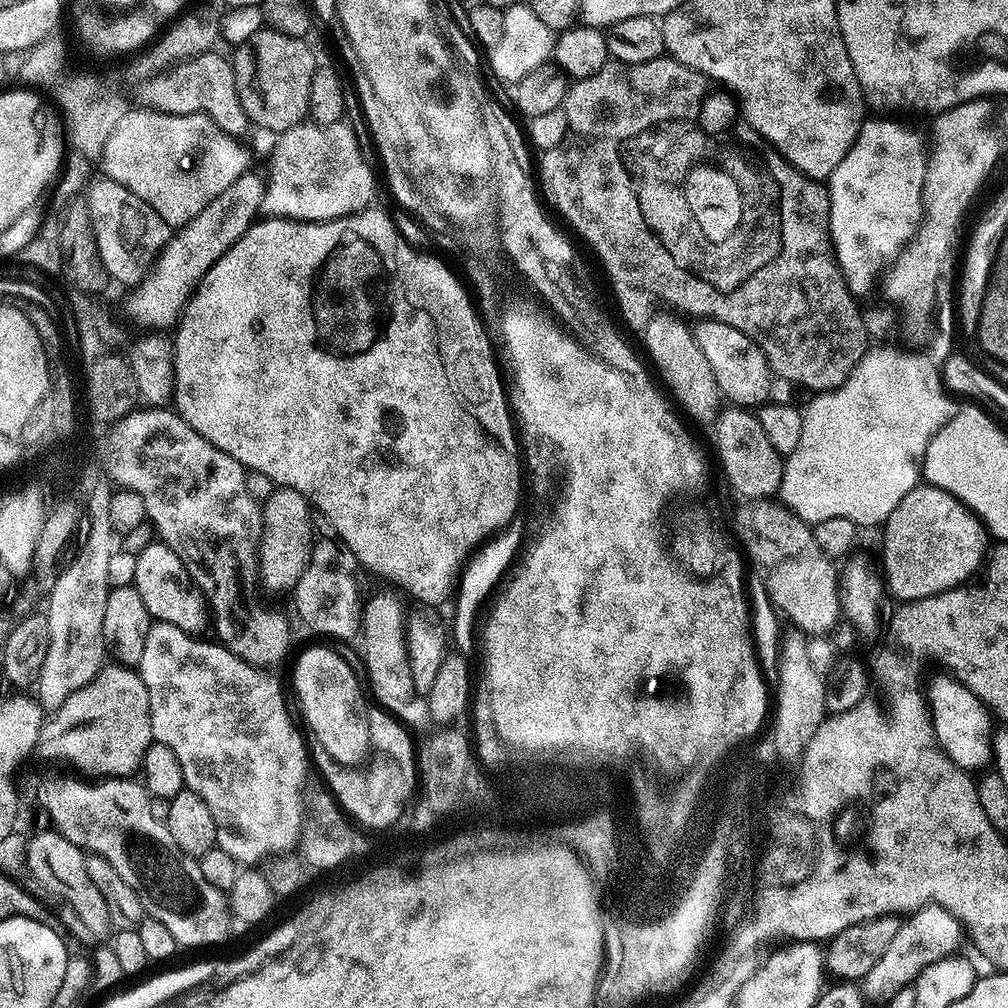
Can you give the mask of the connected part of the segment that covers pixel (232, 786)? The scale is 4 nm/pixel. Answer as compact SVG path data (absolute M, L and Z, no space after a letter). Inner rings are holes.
M152 622L148 625L148 633L144 639L144 645L142 646L142 658L138 665L138 671L142 682L146 685L146 694L150 700L150 726L152 727L152 738L153 741L162 746L168 746L170 750L174 752L175 757L178 758L178 762L182 766L182 778L184 779L184 786L189 788L194 794L198 794L198 798L202 798L202 802L206 802L206 806L210 808L213 814L213 818L216 820L216 843L222 850L226 850L226 854L230 854L230 858L234 858L236 863L241 866L256 866L259 860L267 861L269 858L279 858L285 854L291 853L294 849L301 843L301 828L304 826L305 817L305 797L300 796L300 791L304 788L304 779L308 776L308 768L310 772L310 752L306 747L306 740L296 733L296 728L292 725L292 720L288 717L288 708L284 705L284 696L280 693L280 684L276 680L271 680L271 675L265 674L261 669L256 668L252 664L247 664L242 658L238 658L229 648L225 648L223 644L219 642L211 642L212 644L207 644L206 641L200 640L204 638L197 638L195 635L178 630L178 626L170 626L169 624L161 624L159 622Z

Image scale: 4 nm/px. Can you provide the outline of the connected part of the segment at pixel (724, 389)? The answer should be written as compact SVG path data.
M697 319L692 337L698 342L702 354L706 354L706 362L710 362L710 370L714 370L714 378L725 401L749 410L769 403L774 377L772 367L768 365L766 354L762 354L759 346L746 338L742 330L734 330L734 326L726 326L717 320Z

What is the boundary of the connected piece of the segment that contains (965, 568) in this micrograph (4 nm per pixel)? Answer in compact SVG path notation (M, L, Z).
M927 482L910 490L910 494L906 494L902 502L898 502L894 514L890 514L884 521L882 531L884 531L884 568L888 571L886 588L891 595L893 592L900 602L921 600L969 583L975 577L972 575L985 567L986 557L990 552L988 530L981 524L980 519L961 500Z

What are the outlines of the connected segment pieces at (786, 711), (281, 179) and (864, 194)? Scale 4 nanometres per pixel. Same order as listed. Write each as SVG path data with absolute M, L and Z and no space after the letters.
M788 626L780 640L780 693L774 696L774 716L776 729L772 736L776 739L776 752L784 760L803 757L810 738L818 726L826 719L829 689L824 689L825 677L814 668L808 653L809 637L795 626Z
M305 122L279 133L272 177L267 177L264 197L260 203L260 212L265 217L282 220L337 220L362 212L373 203L376 180L372 177L372 168L364 161L360 144L346 125L344 122L325 125Z
M896 118L865 119L860 132L854 138L846 158L834 166L826 181L830 198L830 222L828 232L832 235L832 250L840 273L852 295L863 298L872 287L877 287L886 266L899 256L900 252L920 229L924 218L924 179L928 173L926 140L912 128L899 124Z

